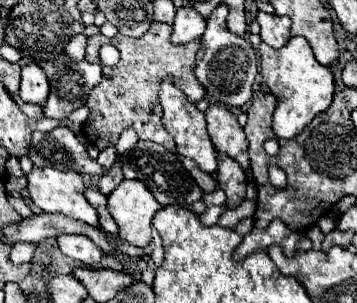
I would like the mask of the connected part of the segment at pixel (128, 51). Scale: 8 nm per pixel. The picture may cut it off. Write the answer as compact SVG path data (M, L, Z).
M152 22L150 30L142 38L128 38L122 34L116 34L114 38L104 38L102 34L88 36L86 44L86 60L98 62L98 50L102 44L112 44L120 52L120 62L114 68L102 68L102 82L92 88L86 106L90 110L88 120L82 126L84 136L90 144L94 144L98 150L104 150L108 146L114 146L120 132L126 128L132 128L140 140L152 140L162 144L168 150L175 149L175 142L172 136L162 126L162 108L158 100L160 82L168 76L172 76L172 82L176 88L180 88L186 98L194 104L204 98L204 88L194 76L194 60L196 52L200 48L200 40L192 40L182 46L174 46L170 42L172 26Z

